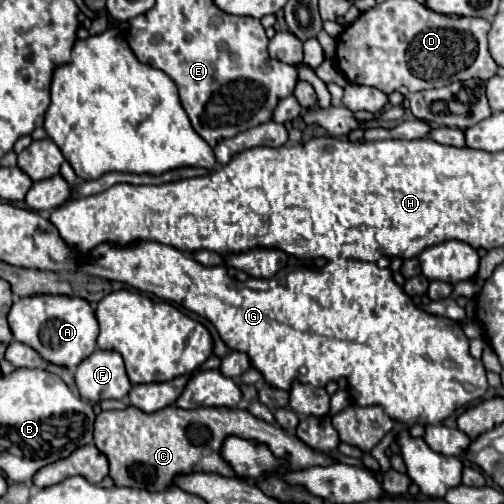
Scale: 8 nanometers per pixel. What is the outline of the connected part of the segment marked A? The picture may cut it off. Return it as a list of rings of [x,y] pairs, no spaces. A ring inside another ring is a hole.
[[[33,296],[19,298],[9,312],[9,328],[17,342],[31,346],[45,362],[75,370],[97,350],[97,318],[91,306],[81,298],[69,296]]]

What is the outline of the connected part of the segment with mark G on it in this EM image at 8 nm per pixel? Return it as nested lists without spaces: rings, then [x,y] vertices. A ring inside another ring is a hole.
[[[137,242],[125,248],[111,244],[95,248],[91,260],[83,264],[83,270],[107,280],[125,282],[141,292],[155,294],[207,318],[221,340],[231,350],[245,352],[251,366],[261,372],[263,380],[279,390],[291,390],[291,384],[299,380],[299,368],[307,366],[307,382],[313,382],[319,388],[325,388],[331,380],[345,378],[355,404],[381,406],[391,420],[407,426],[437,426],[459,406],[479,400],[489,388],[481,360],[469,354],[469,340],[463,334],[461,324],[417,308],[403,288],[397,286],[393,272],[389,268],[379,268],[373,262],[337,258],[317,270],[279,270],[269,280],[247,278],[245,282],[239,282],[227,276],[225,266],[207,268],[173,246]]]

